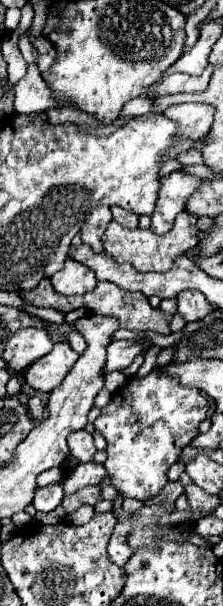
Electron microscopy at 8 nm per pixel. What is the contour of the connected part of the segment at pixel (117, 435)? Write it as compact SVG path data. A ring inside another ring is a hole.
M155 370L145 378L129 378L95 420L97 432L107 442L107 460L103 466L109 472L113 488L125 498L137 500L159 494L169 480L169 466L177 462L181 448L199 434L199 424L207 418L207 408L207 398L199 390L185 388Z

